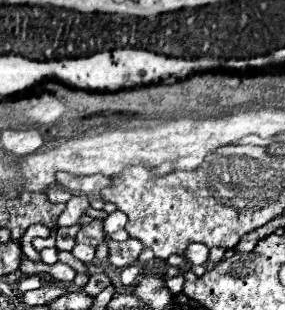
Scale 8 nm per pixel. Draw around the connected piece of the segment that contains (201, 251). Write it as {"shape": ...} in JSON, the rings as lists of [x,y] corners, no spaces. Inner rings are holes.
{"shape":[[[192,243],[183,255],[193,265],[202,265],[208,260],[209,249],[202,243]]]}

